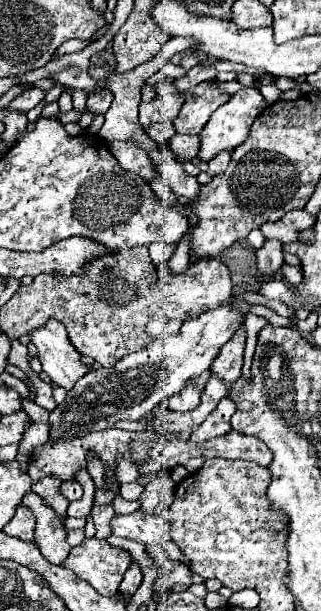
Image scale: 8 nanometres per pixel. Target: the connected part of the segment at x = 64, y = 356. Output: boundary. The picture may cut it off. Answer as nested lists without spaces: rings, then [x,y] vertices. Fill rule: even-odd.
[[[49,319],[49,323],[33,329],[29,337],[39,351],[37,357],[43,371],[51,377],[51,381],[59,383],[67,391],[89,371],[89,367],[81,363],[81,355],[69,343],[65,327],[59,321]]]

